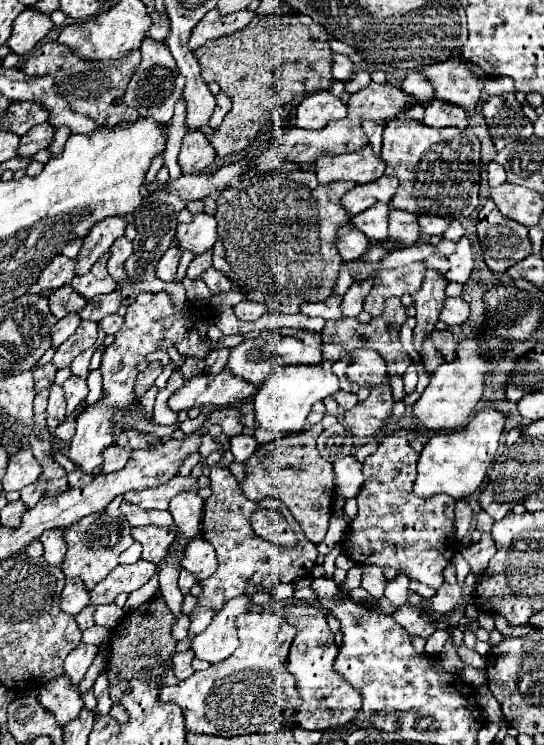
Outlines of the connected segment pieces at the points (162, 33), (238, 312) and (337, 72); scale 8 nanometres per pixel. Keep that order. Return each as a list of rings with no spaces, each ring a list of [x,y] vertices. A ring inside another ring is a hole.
[[[153,10],[149,16],[151,16],[153,24],[151,24],[151,28],[147,30],[147,36],[153,38],[153,40],[157,40],[157,42],[165,42],[165,40],[167,40],[167,34],[169,34],[167,16],[165,16],[165,14],[159,14],[159,12],[155,12],[155,10]]]
[[[243,300],[239,302],[237,306],[233,306],[233,312],[239,320],[245,320],[245,322],[253,322],[257,318],[261,318],[263,314],[267,314],[267,306],[259,304],[259,302],[249,302],[249,300]]]
[[[335,54],[335,58],[333,58],[333,78],[335,78],[335,80],[347,82],[347,80],[351,80],[351,76],[353,76],[355,72],[357,72],[357,70],[355,70],[355,64],[351,62],[349,56]]]

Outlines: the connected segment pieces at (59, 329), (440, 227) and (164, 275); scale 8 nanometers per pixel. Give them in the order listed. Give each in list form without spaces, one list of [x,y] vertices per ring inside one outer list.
[[[67,314],[65,318],[61,318],[53,328],[51,328],[51,338],[53,338],[53,346],[61,346],[81,324],[79,314]]]
[[[419,216],[419,228],[423,234],[431,236],[431,234],[443,234],[447,228],[449,220],[447,218],[439,218],[439,216]]]
[[[169,248],[157,264],[157,278],[161,278],[163,282],[171,282],[177,272],[179,258],[181,258],[181,252],[177,248]]]

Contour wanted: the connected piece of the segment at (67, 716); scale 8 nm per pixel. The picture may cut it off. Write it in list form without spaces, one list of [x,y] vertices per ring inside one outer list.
[[[67,676],[43,684],[39,690],[39,702],[55,716],[59,726],[79,718],[79,712],[83,710],[79,690],[69,684]]]

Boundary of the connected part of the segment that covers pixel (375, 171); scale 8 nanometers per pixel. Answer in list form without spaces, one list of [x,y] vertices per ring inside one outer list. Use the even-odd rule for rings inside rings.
[[[371,148],[335,158],[319,158],[315,162],[315,174],[323,184],[341,180],[351,180],[355,184],[369,184],[381,178],[383,172],[385,162],[381,158],[375,158]]]

